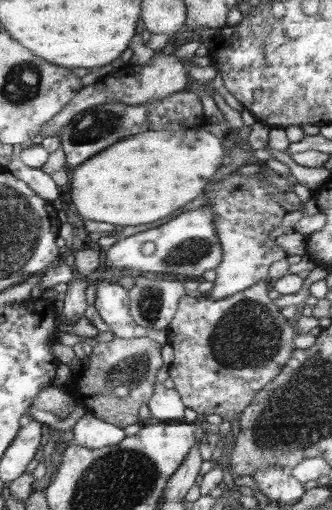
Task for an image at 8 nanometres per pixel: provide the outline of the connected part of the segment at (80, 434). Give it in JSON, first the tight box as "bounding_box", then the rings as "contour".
{"bounding_box":[72,414,126,450],"contour":[[[85,414],[72,430],[74,445],[89,450],[103,449],[105,446],[119,445],[126,439],[124,429],[104,422],[91,414]]]}

